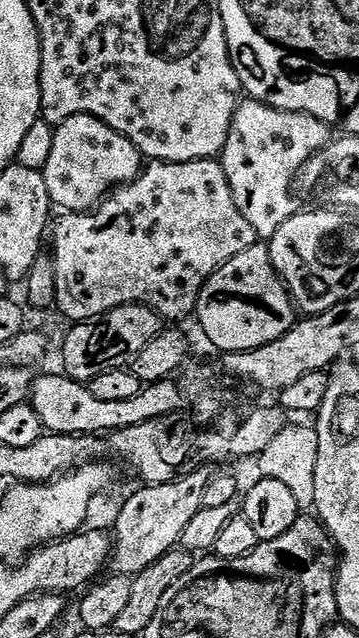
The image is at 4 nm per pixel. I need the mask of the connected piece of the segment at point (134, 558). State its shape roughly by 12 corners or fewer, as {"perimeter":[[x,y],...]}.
{"perimeter":[[208,470],[141,485],[115,526],[111,567],[142,575],[180,544]]}

